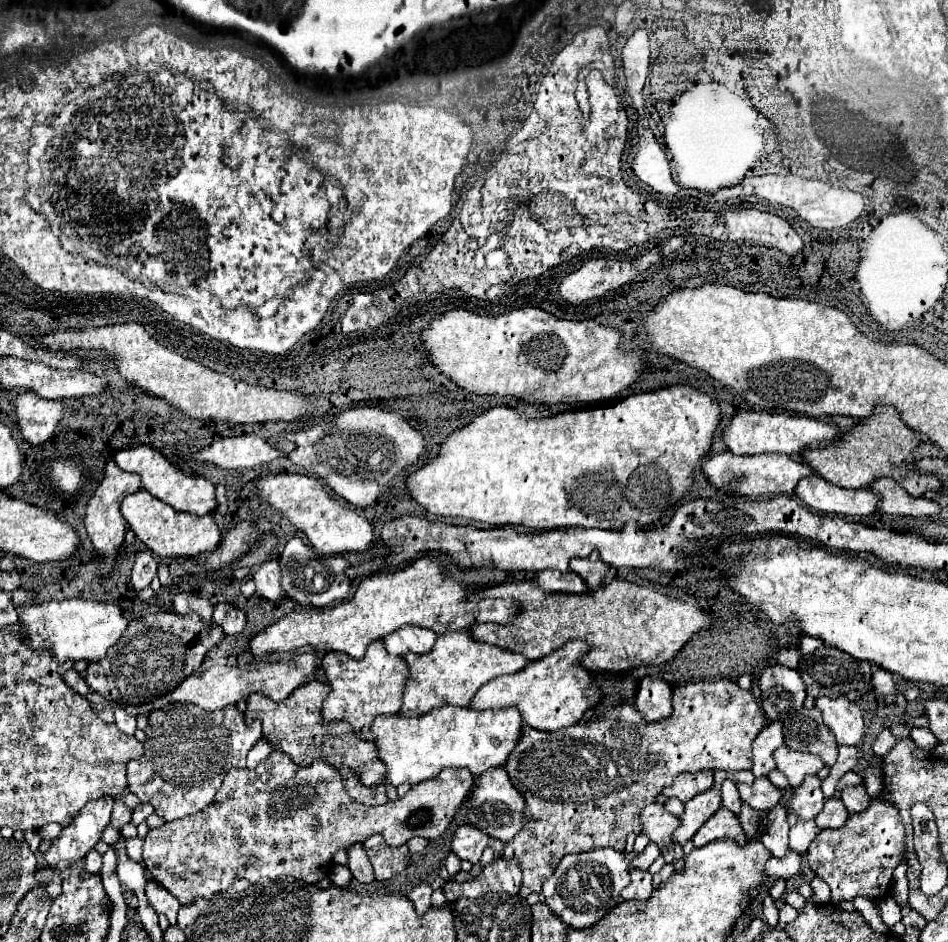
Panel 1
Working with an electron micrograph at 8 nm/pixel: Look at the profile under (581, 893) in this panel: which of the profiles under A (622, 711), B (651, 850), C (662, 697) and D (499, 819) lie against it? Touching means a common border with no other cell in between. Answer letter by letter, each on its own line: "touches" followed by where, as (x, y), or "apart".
A: touches (574, 853)
B: touches (629, 864)
C: apart
D: apart

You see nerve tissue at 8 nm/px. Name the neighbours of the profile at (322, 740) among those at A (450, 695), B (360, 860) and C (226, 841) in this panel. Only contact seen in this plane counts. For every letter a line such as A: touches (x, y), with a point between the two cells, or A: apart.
A: apart
B: apart
C: touches (309, 764)

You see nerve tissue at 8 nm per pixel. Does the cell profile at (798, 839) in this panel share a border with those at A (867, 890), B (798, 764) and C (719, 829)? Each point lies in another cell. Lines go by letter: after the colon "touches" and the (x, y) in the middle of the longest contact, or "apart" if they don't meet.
A: touches (812, 841)
B: apart
C: apart

